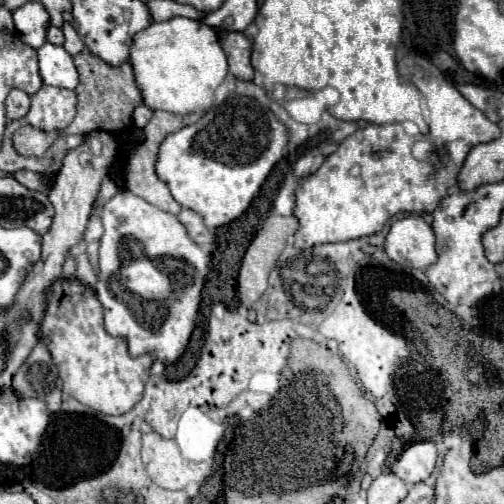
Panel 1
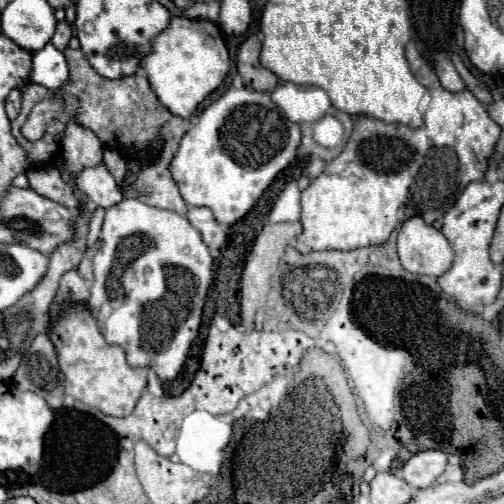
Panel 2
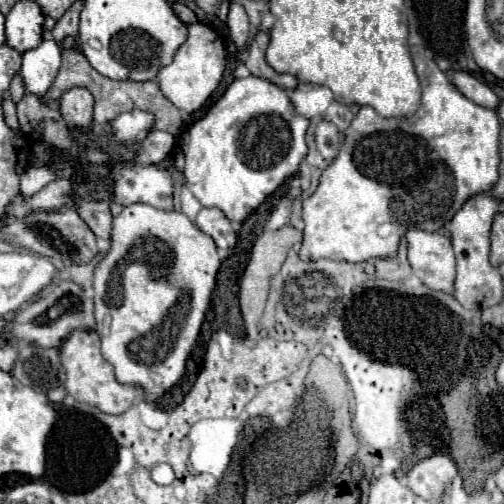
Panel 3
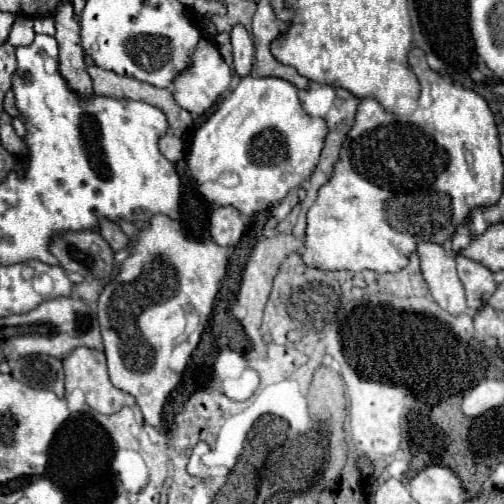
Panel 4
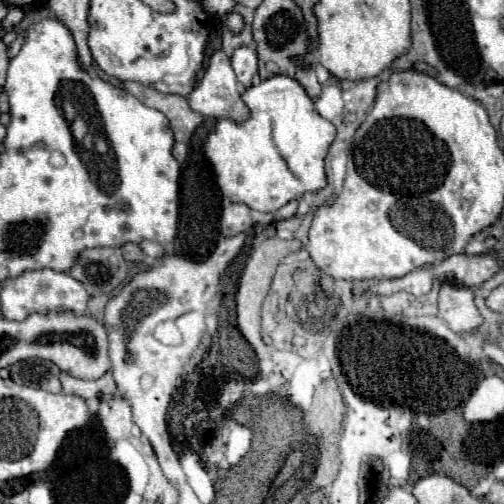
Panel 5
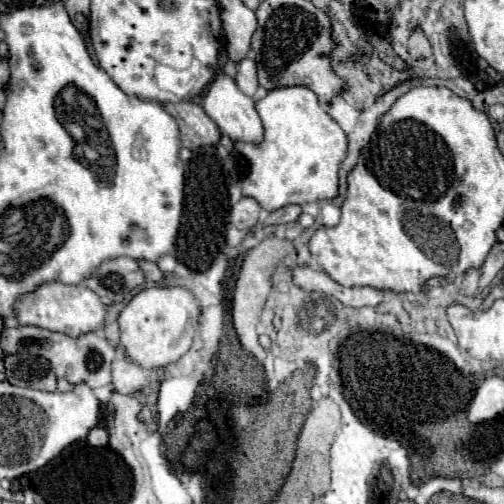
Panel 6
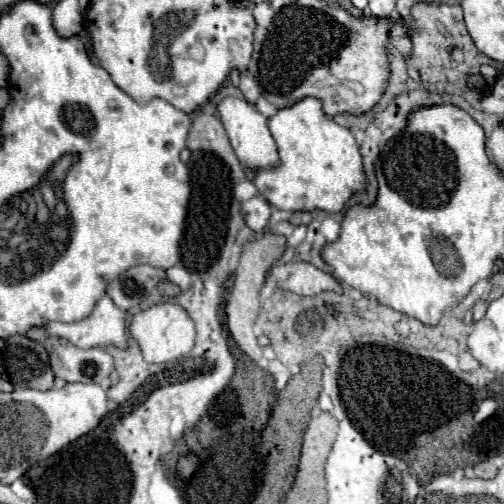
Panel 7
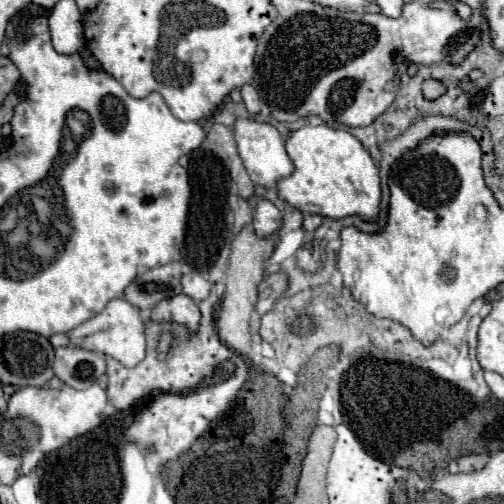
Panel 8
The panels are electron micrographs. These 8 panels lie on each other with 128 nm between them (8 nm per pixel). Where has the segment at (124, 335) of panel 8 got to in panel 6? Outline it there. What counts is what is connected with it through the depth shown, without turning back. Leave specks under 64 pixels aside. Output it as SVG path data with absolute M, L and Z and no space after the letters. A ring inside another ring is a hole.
M60 282L40 284L36 290L22 294L14 304L14 314L20 324L34 324L46 330L64 332L70 336L80 336L92 332L104 324L106 304L86 286L72 286Z

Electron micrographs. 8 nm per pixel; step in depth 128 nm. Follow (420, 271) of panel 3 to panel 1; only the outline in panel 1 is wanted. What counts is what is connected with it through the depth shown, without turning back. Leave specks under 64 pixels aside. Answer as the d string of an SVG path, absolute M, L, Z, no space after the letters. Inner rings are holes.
M420 216L396 220L386 234L384 252L400 266L416 270L426 270L438 258L434 250L434 232Z

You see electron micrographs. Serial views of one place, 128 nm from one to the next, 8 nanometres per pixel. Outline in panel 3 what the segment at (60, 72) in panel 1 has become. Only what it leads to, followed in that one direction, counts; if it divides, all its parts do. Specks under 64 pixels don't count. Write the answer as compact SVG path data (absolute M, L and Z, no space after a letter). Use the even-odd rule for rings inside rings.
M42 40L38 48L24 52L20 76L24 78L26 92L44 96L50 84L54 82L60 64L62 64L60 46L54 40Z

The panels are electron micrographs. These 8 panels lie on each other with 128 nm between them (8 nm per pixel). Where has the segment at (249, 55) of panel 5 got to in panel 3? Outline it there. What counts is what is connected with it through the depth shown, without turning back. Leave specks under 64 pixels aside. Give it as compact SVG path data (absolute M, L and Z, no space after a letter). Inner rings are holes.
M230 2L228 22L226 24L228 24L230 38L234 40L234 44L238 48L244 48L246 46L246 40L248 40L248 30L250 30L250 24L248 24L248 16L246 16L244 6L240 6L238 2Z

